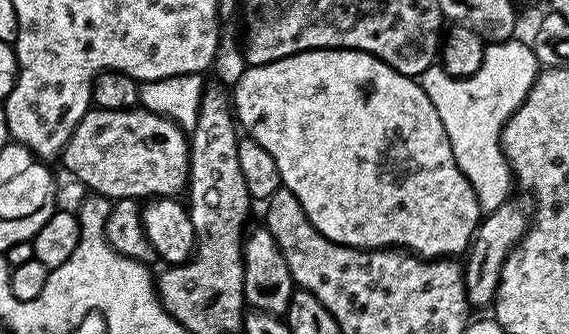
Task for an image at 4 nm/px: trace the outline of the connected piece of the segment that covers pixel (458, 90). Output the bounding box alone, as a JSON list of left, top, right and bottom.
[418,41,542,214]

